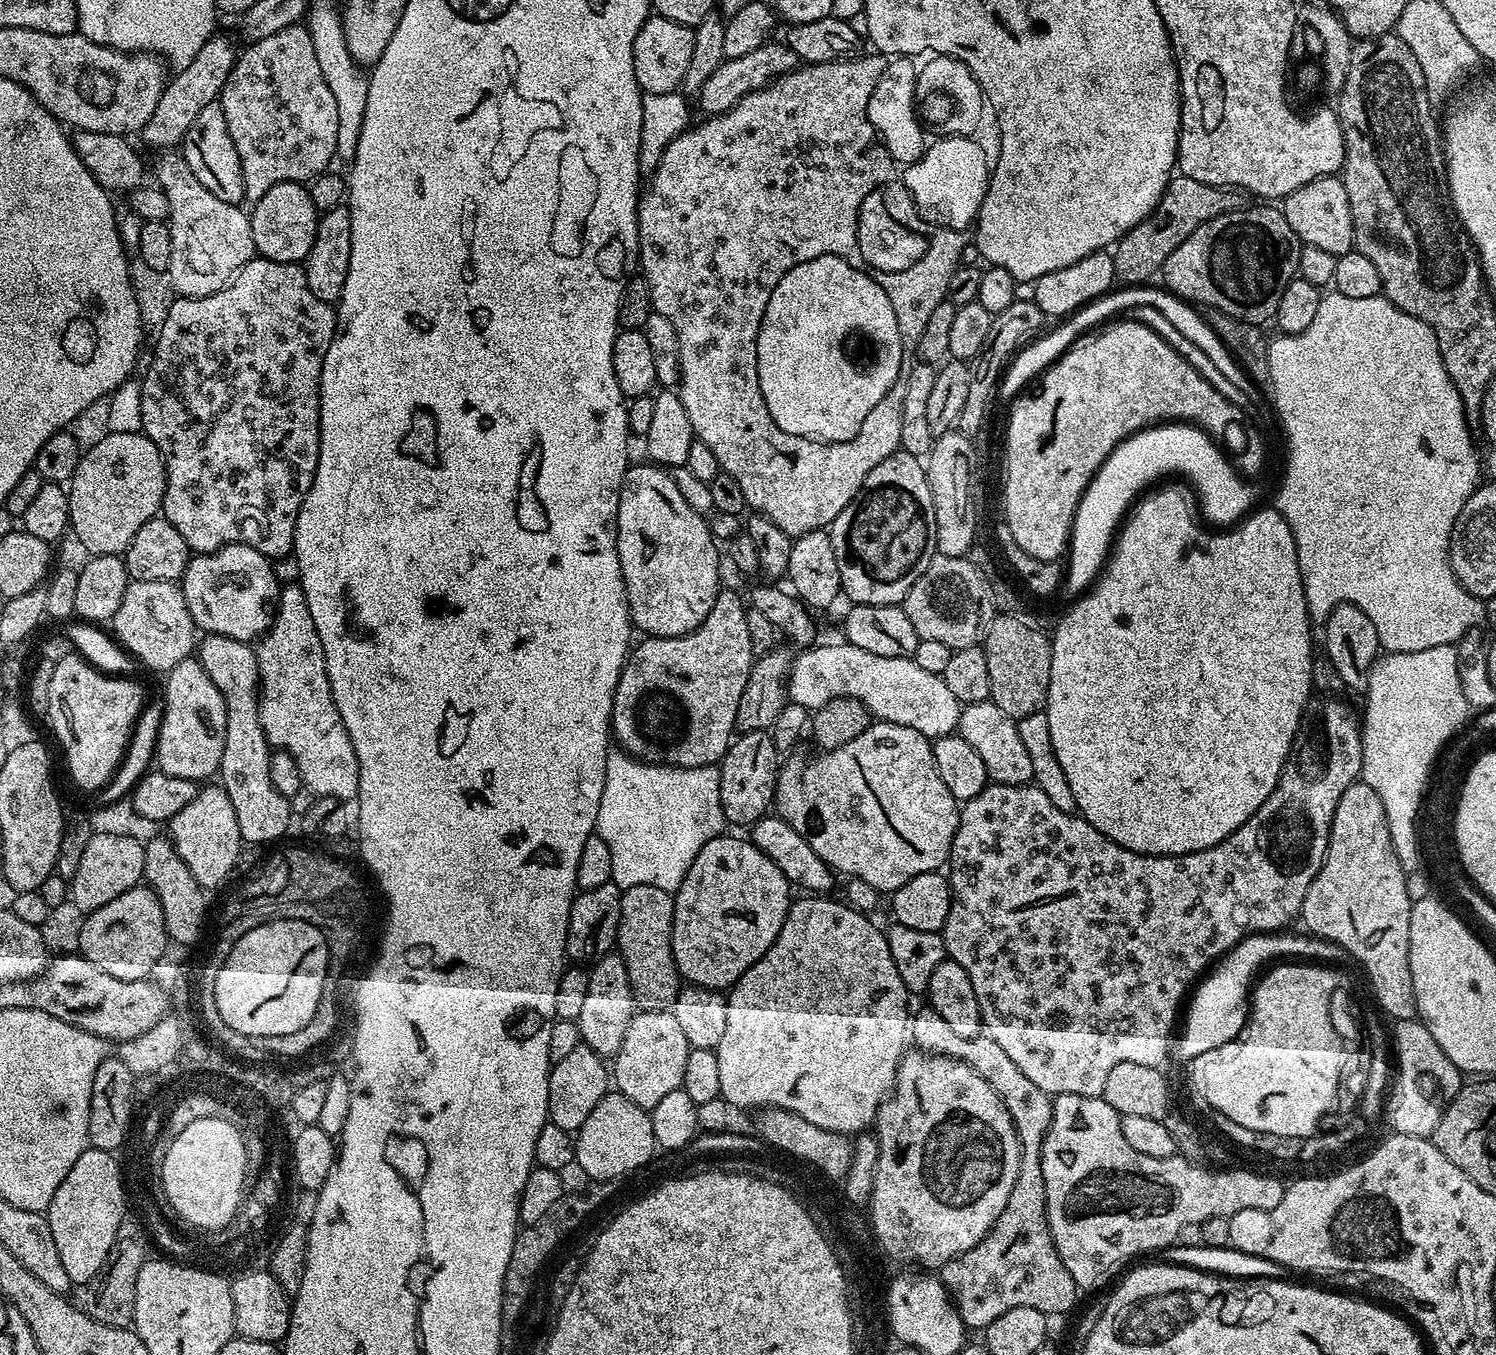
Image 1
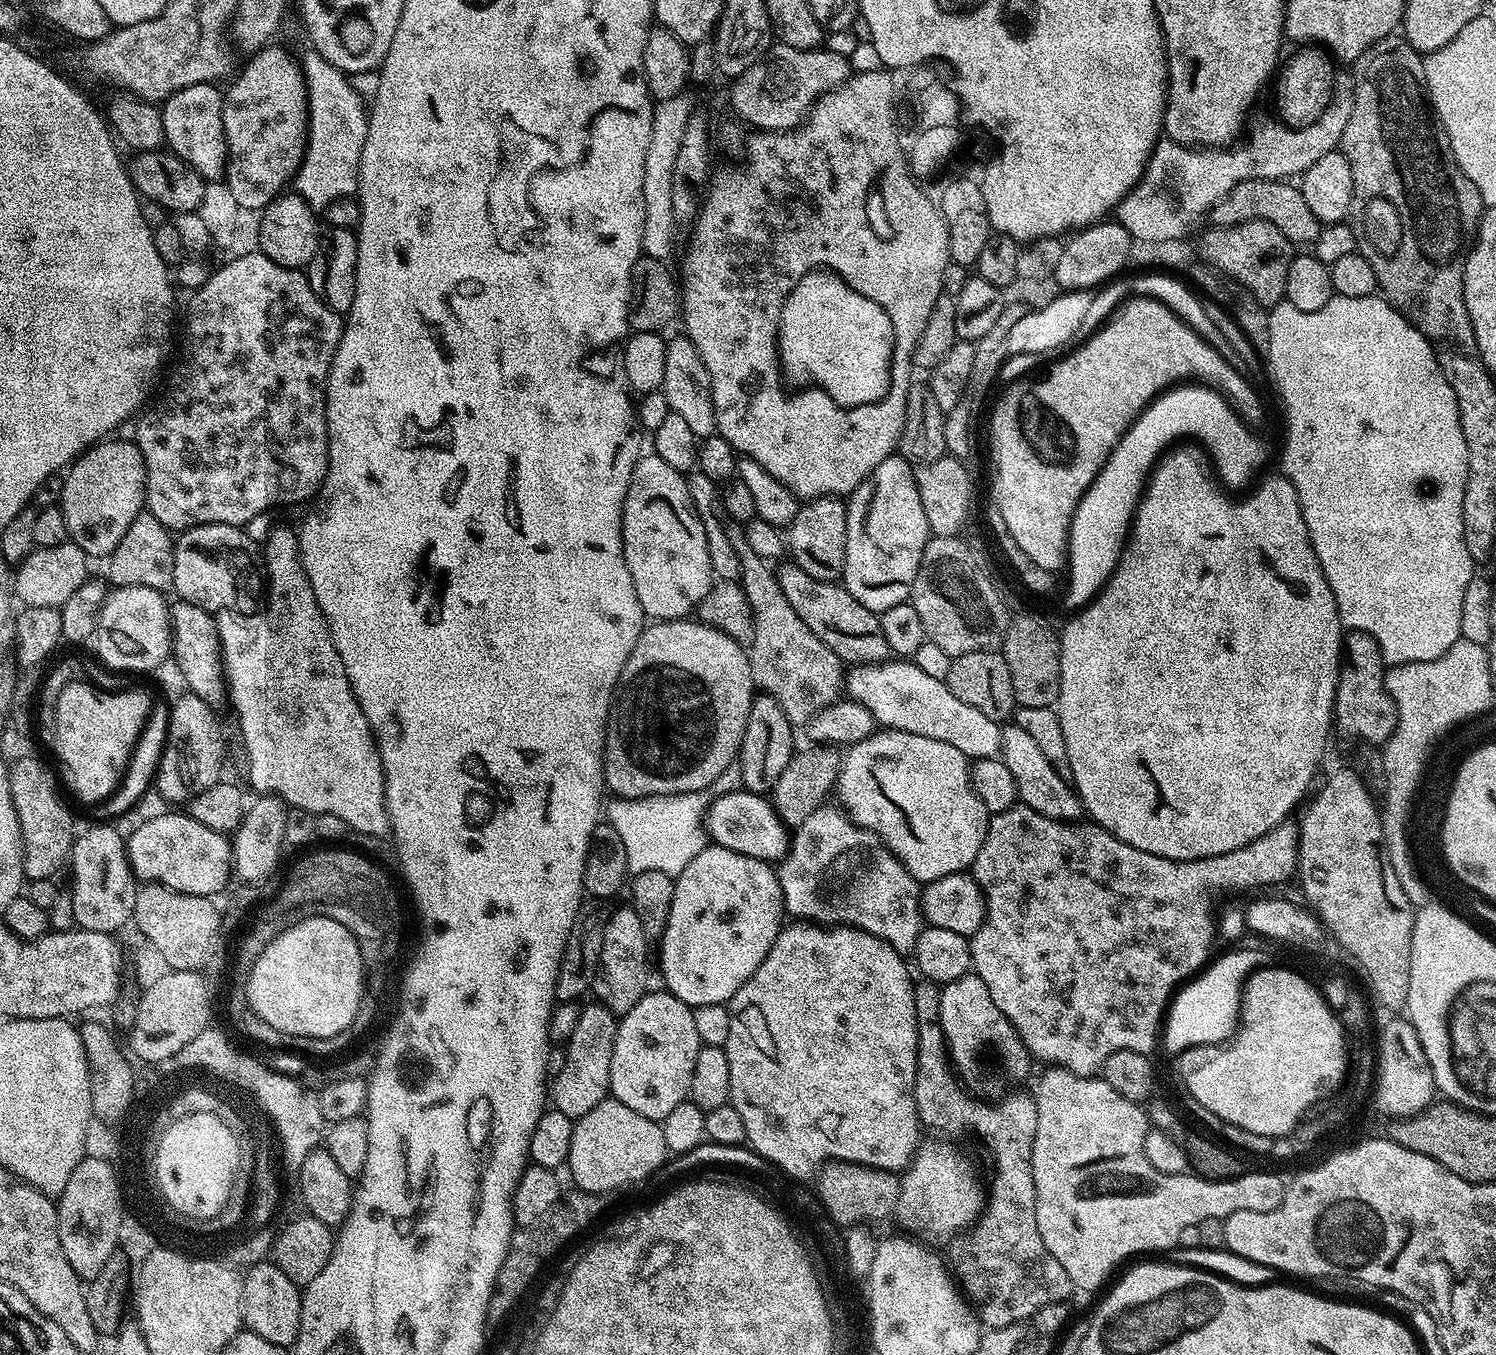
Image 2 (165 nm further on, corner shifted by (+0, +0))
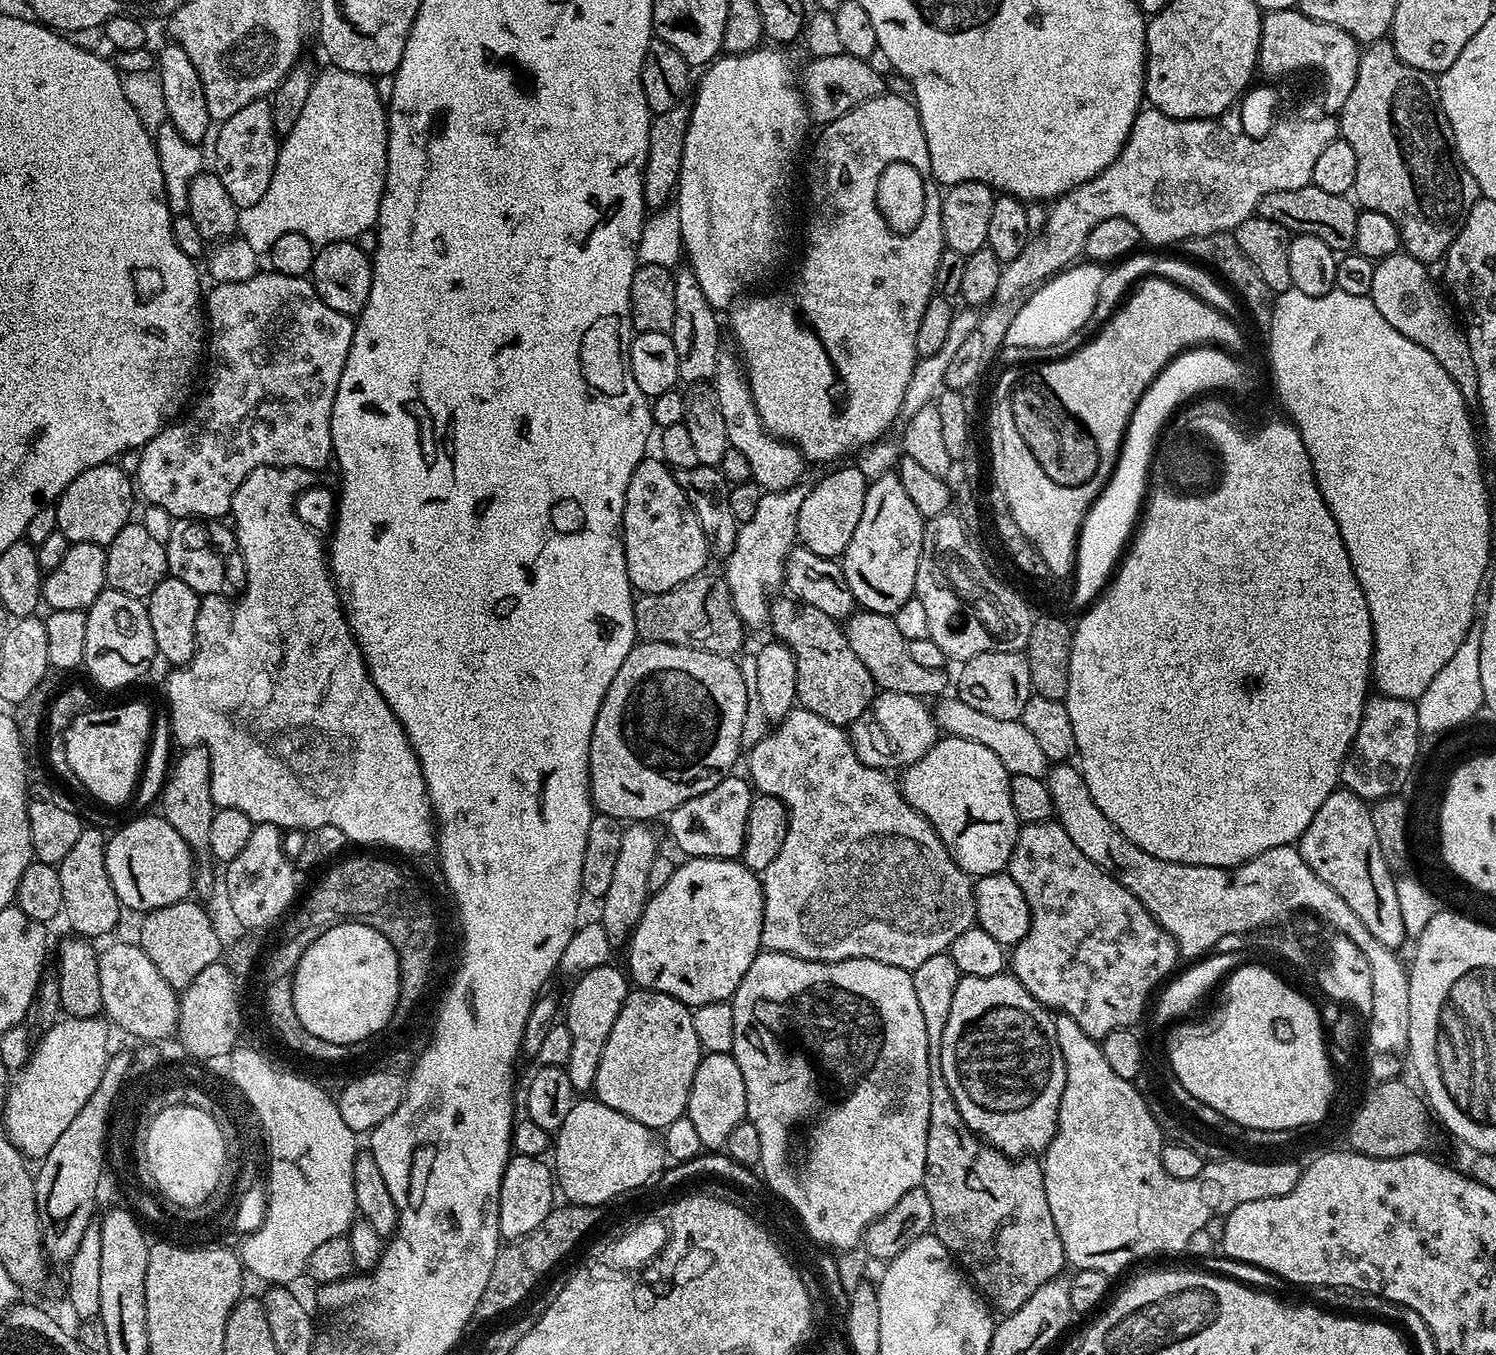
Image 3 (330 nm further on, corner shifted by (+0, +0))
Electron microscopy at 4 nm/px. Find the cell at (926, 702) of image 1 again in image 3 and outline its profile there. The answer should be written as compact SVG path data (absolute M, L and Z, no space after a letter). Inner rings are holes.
M959 698L935 701L934 715L939 731L949 736L958 738L970 738L970 742L982 742L986 750L994 750L998 754L1002 766L1012 775L1030 774L1043 777L1047 773L1050 762L1046 754L1042 754L1042 746L1034 739L1034 734L1026 730L1026 726L1020 720L1007 720L1006 718L994 718L990 714L982 714L982 710L974 710L974 706L966 706Z

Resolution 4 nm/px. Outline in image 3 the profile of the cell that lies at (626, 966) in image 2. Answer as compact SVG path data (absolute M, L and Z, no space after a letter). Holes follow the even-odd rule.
M632 822L625 827L622 846L618 849L618 862L614 866L614 878L610 882L610 890L606 890L606 894L602 897L601 904L604 905L600 908L598 920L603 924L606 934L609 935L609 942L613 946L627 945L648 904L650 862L654 862L658 854L656 836L648 828L651 827L644 822Z

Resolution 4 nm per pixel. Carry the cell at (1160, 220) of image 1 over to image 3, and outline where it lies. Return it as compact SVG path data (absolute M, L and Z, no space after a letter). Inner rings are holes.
M1311 186L1298 190L1278 190L1262 198L1258 215L1267 220L1278 222L1289 234L1322 238L1333 252L1344 254L1354 245L1354 233L1358 230L1358 208L1348 196L1326 194Z

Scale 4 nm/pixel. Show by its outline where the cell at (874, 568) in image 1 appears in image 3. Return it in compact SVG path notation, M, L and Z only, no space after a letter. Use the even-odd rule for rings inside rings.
M888 470L877 480L873 479L866 490L866 503L862 506L862 518L854 530L854 538L850 538L850 546L846 546L842 557L842 567L846 582L853 592L855 603L869 612L887 612L895 614L902 602L913 599L918 574L918 558L922 554L924 541L925 517L920 515L918 506L910 502L902 482L895 471Z

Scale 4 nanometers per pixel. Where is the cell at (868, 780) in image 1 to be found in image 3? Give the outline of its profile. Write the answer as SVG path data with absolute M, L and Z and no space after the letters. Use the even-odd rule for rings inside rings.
M944 734L932 749L918 758L918 762L903 769L901 776L904 777L899 777L898 783L906 802L910 802L910 806L914 806L914 810L918 810L934 826L940 841L948 847L948 852L962 871L979 878L1007 869L1022 822L1017 818L1014 801L1010 798L1012 776L1006 766L1002 766L994 750L986 750L982 742L970 742L970 738Z

